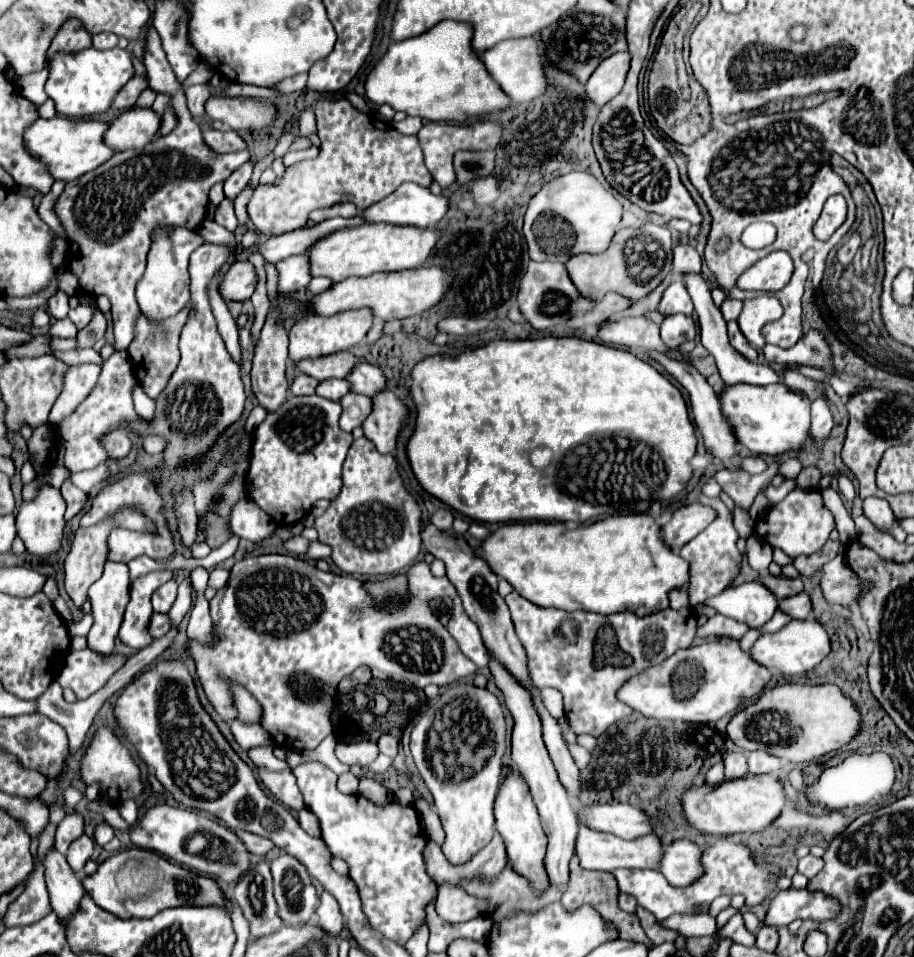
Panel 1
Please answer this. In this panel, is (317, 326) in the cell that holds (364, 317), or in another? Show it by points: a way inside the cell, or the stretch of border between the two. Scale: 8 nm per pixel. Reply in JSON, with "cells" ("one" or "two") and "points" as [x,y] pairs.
{"cells":"one","points":[[334,330]]}

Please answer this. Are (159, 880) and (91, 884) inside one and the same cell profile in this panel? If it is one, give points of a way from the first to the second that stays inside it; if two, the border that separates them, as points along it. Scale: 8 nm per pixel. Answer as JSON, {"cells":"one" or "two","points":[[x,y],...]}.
{"cells":"one","points":[[133,890]]}

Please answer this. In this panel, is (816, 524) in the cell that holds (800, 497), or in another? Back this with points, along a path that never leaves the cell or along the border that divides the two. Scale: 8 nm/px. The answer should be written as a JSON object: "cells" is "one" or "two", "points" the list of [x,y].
{"cells":"one","points":[[808,511]]}

